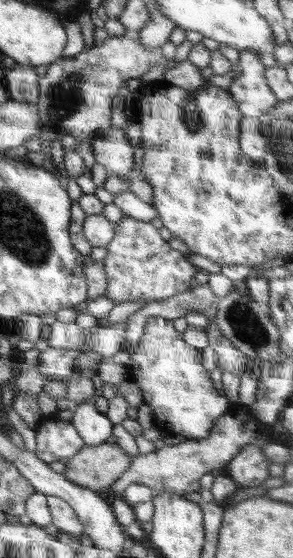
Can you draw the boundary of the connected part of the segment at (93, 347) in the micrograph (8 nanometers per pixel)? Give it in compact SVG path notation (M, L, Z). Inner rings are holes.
M127 319L111 327L93 327L83 329L73 323L55 321L51 324L48 345L53 349L71 351L95 351L103 359L111 358L123 352L125 346L125 328Z

